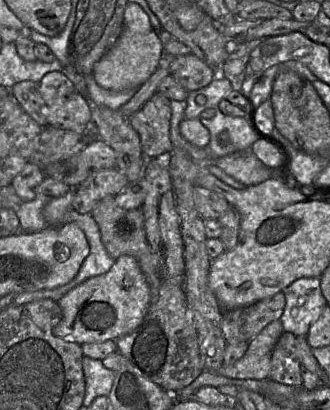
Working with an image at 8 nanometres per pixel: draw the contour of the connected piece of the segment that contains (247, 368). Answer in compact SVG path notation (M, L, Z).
M273 321L249 343L246 353L232 365L222 365L218 374L237 380L262 380L270 377L272 351L284 333L280 321Z

